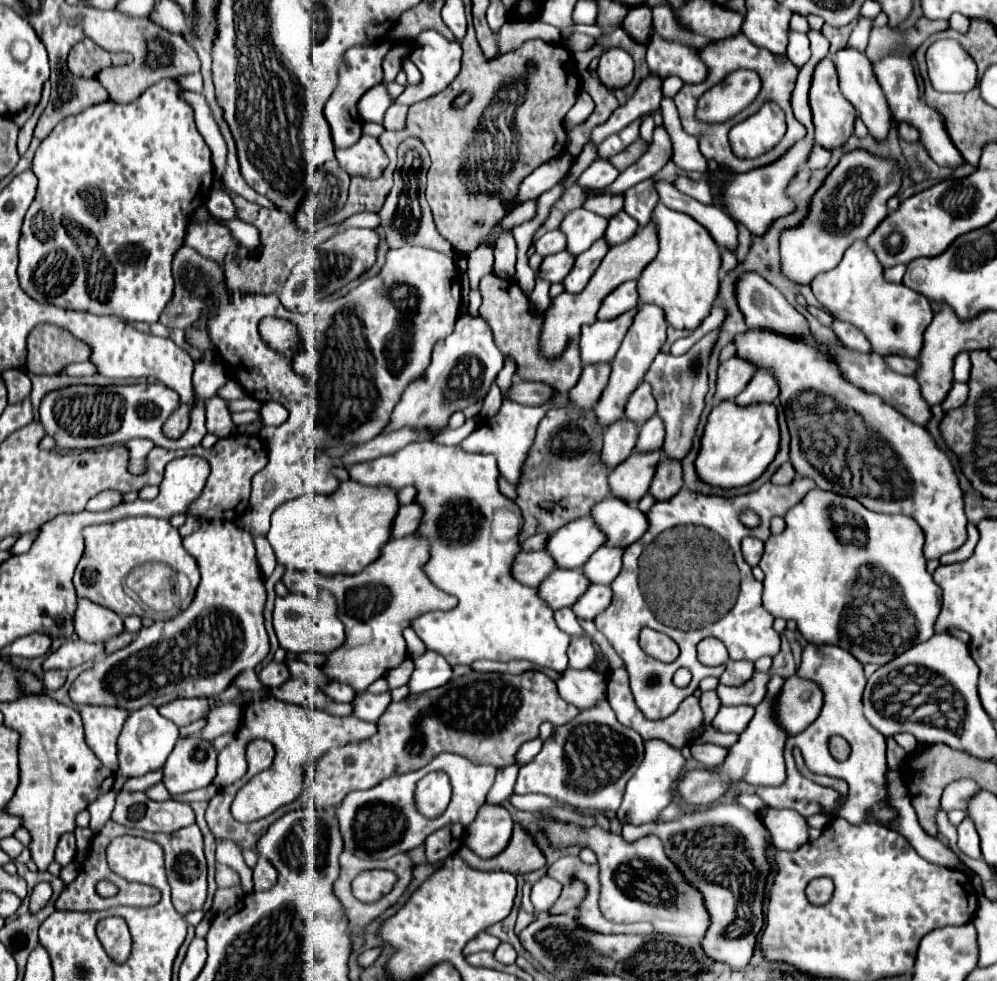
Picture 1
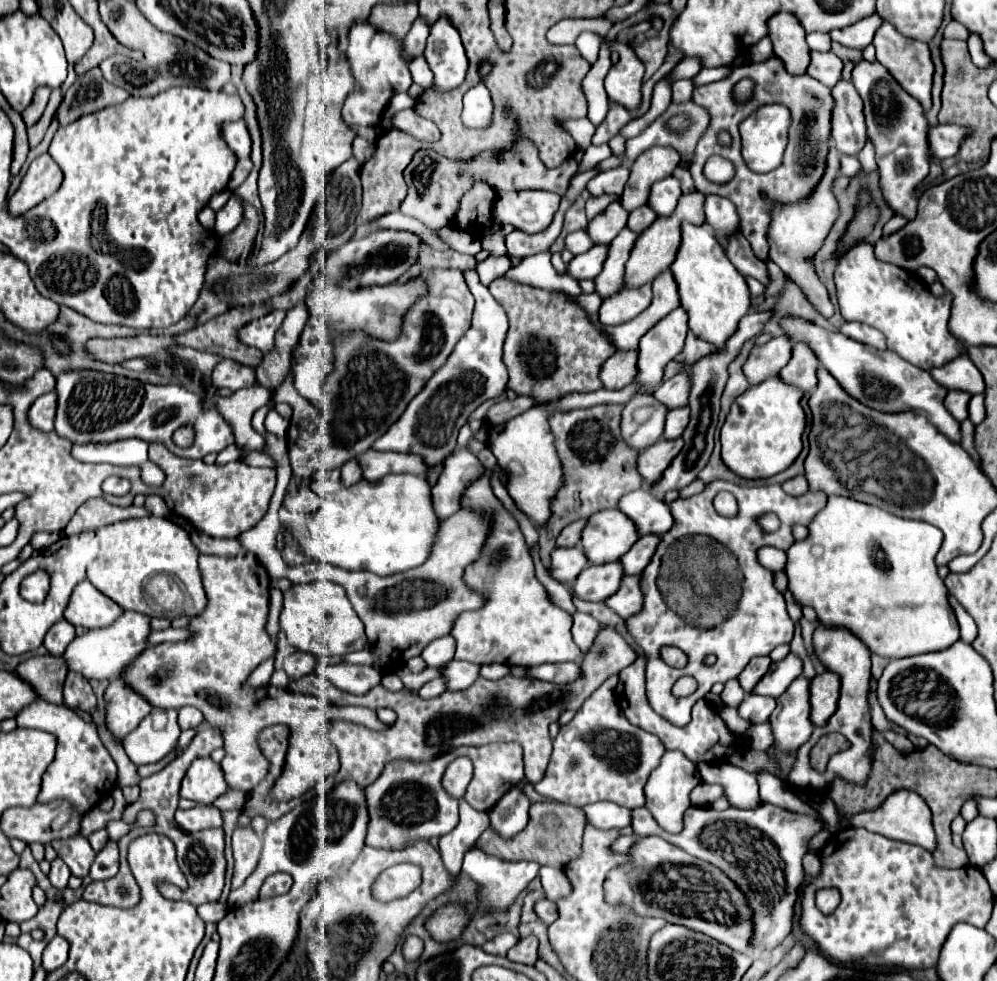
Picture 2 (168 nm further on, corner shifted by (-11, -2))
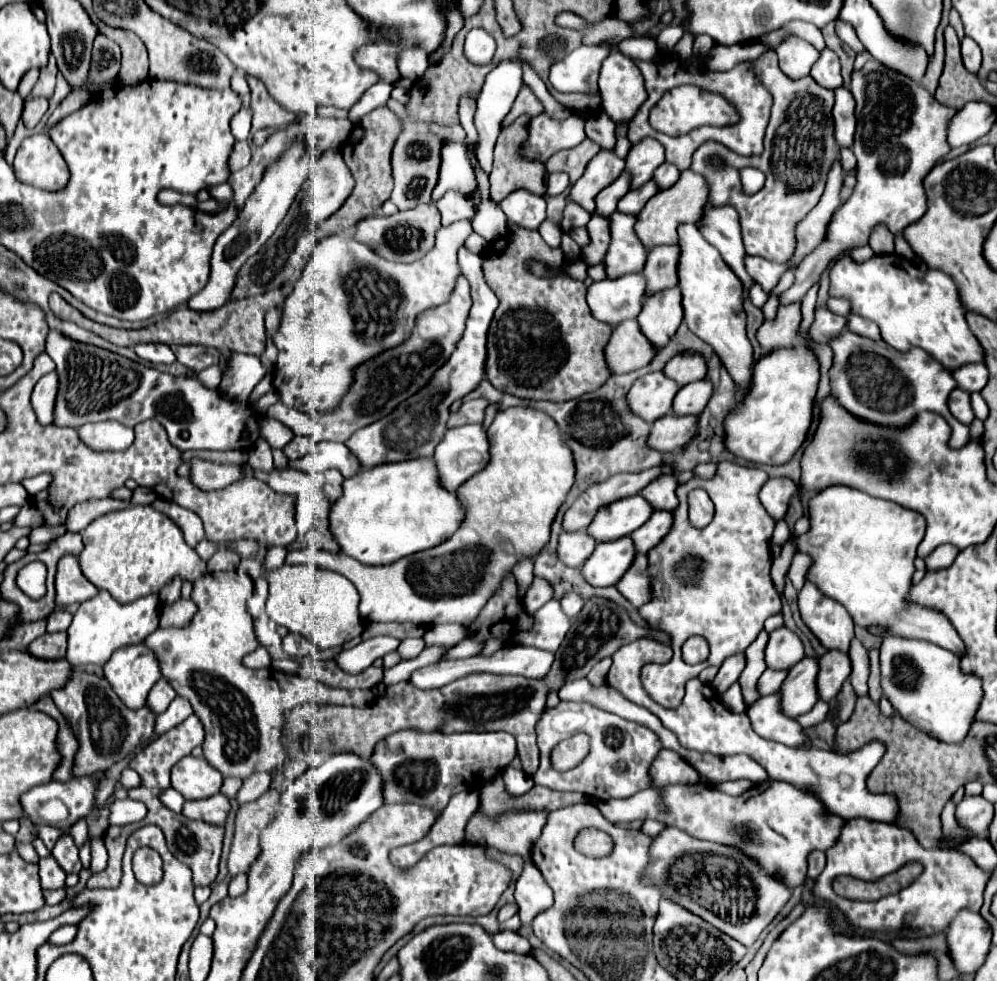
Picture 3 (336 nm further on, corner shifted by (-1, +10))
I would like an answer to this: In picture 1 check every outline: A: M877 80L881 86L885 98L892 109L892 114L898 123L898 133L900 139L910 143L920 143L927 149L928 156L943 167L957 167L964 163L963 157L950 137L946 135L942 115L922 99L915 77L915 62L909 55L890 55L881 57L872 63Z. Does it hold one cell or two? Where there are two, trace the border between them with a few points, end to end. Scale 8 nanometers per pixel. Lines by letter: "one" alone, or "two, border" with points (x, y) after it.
A: two, border (898, 123), (910, 123), (919, 134), (920, 142)

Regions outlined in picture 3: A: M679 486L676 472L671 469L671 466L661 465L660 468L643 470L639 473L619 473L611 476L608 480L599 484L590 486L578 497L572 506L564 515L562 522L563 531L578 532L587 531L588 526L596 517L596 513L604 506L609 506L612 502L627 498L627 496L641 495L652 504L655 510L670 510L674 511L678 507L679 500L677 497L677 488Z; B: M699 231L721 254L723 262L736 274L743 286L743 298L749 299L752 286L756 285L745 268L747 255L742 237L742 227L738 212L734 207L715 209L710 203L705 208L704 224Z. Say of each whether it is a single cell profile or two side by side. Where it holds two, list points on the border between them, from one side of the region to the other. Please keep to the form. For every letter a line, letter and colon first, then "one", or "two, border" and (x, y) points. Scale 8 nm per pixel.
A: two, border (672, 471), (659, 474), (639, 494)
B: one

